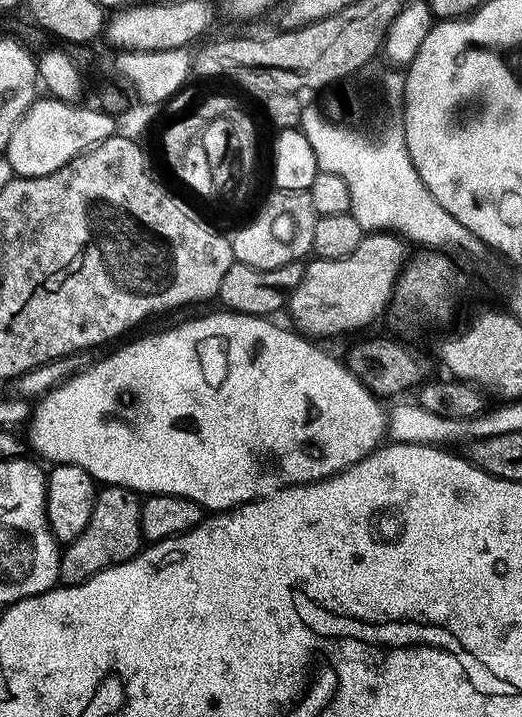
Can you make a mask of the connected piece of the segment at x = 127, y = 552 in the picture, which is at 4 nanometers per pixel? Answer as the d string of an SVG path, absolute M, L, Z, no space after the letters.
M110 484L104 487L101 487L96 493L96 501L94 502L94 510L90 510L90 522L86 522L86 530L82 530L82 534L78 534L78 538L74 538L72 544L67 545L60 553L60 580L63 581L65 585L71 586L74 584L85 584L89 578L96 576L102 570L107 568L113 568L118 566L122 562L127 560L133 560L136 555L141 552L145 547L146 541L144 535L142 534L142 496L141 493L136 492L133 488L123 488L117 484Z

